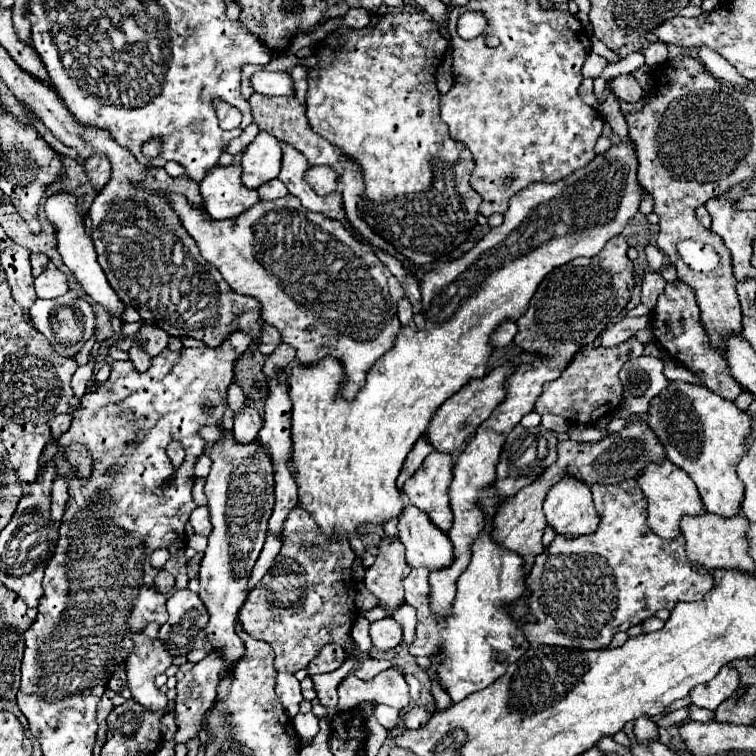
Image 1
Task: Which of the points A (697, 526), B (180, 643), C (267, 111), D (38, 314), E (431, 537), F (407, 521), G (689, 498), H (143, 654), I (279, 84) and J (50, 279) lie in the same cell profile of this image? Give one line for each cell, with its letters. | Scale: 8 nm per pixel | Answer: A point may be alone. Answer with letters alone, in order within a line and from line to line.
A
B
C
D
E F
G
H
I
J

